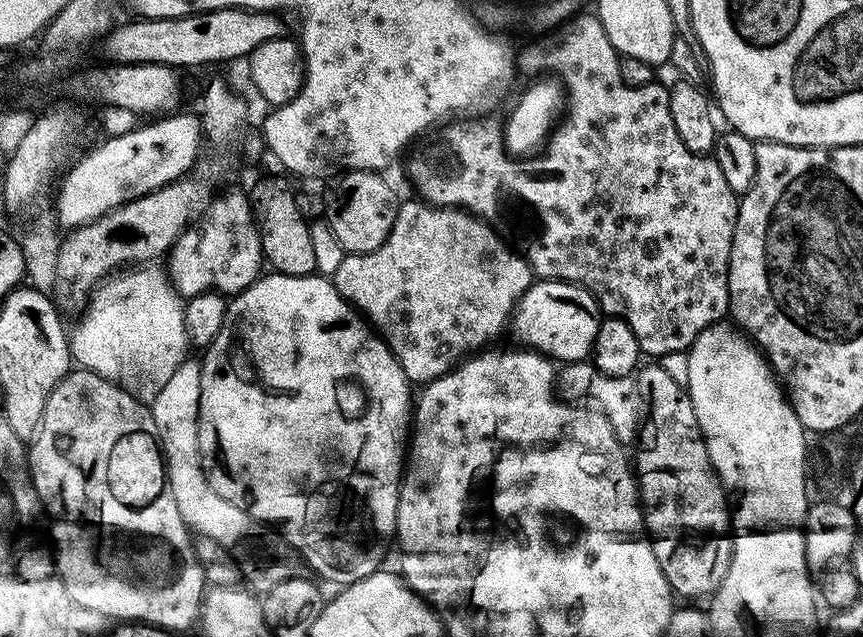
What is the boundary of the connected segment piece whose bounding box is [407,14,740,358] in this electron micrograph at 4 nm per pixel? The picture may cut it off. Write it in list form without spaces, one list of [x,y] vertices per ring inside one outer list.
[[[577,15],[549,48],[544,44],[532,44],[529,48],[521,50],[520,60],[518,56],[518,68],[521,73],[555,74],[566,93],[566,111],[536,158],[540,160],[513,158],[504,147],[504,134],[499,123],[496,125],[454,122],[443,129],[445,132],[441,134],[440,140],[426,145],[425,148],[417,147],[407,157],[408,176],[427,203],[441,208],[467,210],[471,215],[479,216],[487,224],[495,226],[505,237],[511,238],[520,255],[527,259],[528,265],[539,279],[564,280],[568,284],[578,284],[587,290],[600,303],[600,311],[605,317],[616,317],[629,324],[645,357],[659,358],[675,352],[687,352],[698,338],[698,334],[702,334],[702,330],[712,324],[721,323],[729,315],[728,267],[734,242],[734,226],[740,209],[738,194],[730,190],[730,182],[726,182],[726,174],[722,174],[720,163],[715,158],[708,154],[696,155],[683,144],[671,118],[668,105],[669,89],[665,86],[663,88],[659,82],[644,84],[641,88],[632,88],[622,83],[618,75],[621,57],[606,38],[599,16],[584,15]]]

